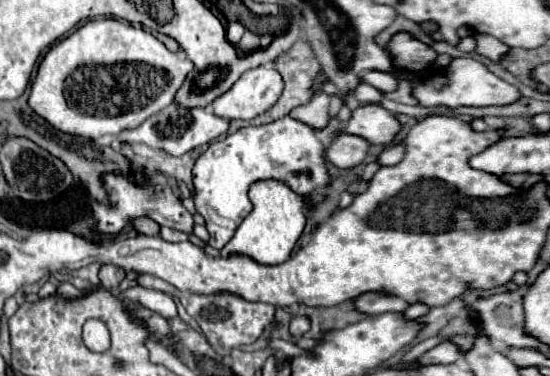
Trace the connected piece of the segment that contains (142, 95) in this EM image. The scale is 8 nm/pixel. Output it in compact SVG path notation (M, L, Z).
M114 18L90 20L46 52L32 82L28 104L38 116L48 120L60 132L94 140L106 134L120 134L126 128L136 128L148 116L170 106L174 94L192 68L194 64L188 58L170 52L160 40L142 28L134 28Z

